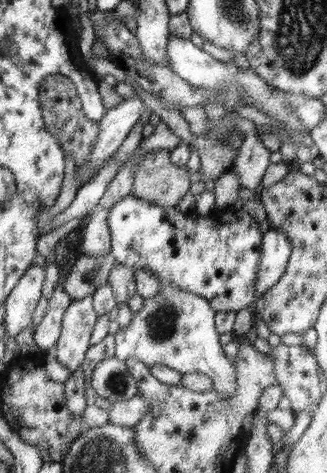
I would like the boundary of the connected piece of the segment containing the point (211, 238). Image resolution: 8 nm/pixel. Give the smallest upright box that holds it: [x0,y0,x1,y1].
[107,194,263,312]

